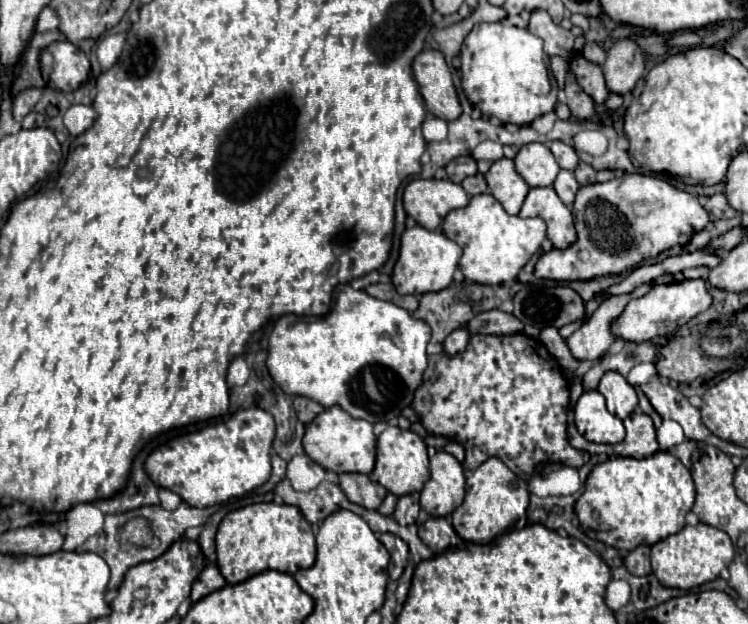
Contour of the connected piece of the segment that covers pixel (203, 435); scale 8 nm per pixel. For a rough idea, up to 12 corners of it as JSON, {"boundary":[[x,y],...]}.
{"boundary":[[234,412],[158,446],[150,480],[196,508],[270,478],[274,418]]}

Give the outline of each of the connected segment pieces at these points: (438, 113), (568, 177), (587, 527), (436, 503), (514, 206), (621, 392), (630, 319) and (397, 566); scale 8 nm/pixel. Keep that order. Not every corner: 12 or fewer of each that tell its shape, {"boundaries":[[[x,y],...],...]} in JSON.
{"boundaries":[[[422,50],[412,72],[430,114],[462,114],[450,68]],[[560,170],[554,190],[566,206],[574,204],[580,184],[572,170]],[[668,452],[612,458],[574,512],[618,550],[684,528],[694,482]],[[438,450],[420,506],[448,516],[464,500],[462,464]],[[512,160],[486,172],[490,194],[508,214],[520,212],[530,186]],[[606,372],[598,392],[608,412],[624,420],[638,404],[634,386]],[[704,278],[654,286],[630,300],[612,332],[666,336],[712,304]],[[380,534],[390,552],[390,578],[398,580],[408,560],[408,546],[398,536]]]}

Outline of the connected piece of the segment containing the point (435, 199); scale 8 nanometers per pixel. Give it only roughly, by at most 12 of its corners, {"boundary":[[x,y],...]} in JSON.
{"boundary":[[414,178],[404,210],[426,230],[468,204],[452,180]]}

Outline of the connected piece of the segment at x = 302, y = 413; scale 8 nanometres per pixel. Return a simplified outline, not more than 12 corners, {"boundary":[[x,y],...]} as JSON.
{"boundary":[[294,396],[302,424],[310,424],[324,406],[306,396]]}

